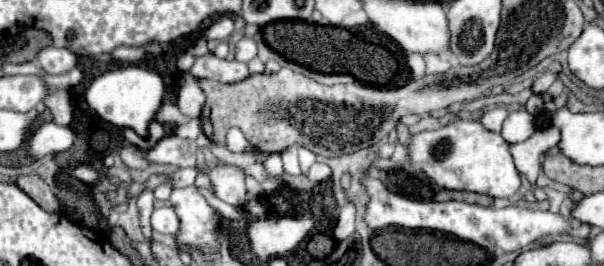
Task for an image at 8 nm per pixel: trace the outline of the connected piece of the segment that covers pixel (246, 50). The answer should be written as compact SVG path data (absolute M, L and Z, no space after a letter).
M241 38L239 42L237 42L237 48L235 48L235 60L239 60L239 62L249 62L249 60L253 60L257 56L257 46L255 46L255 42L251 40L251 38Z

